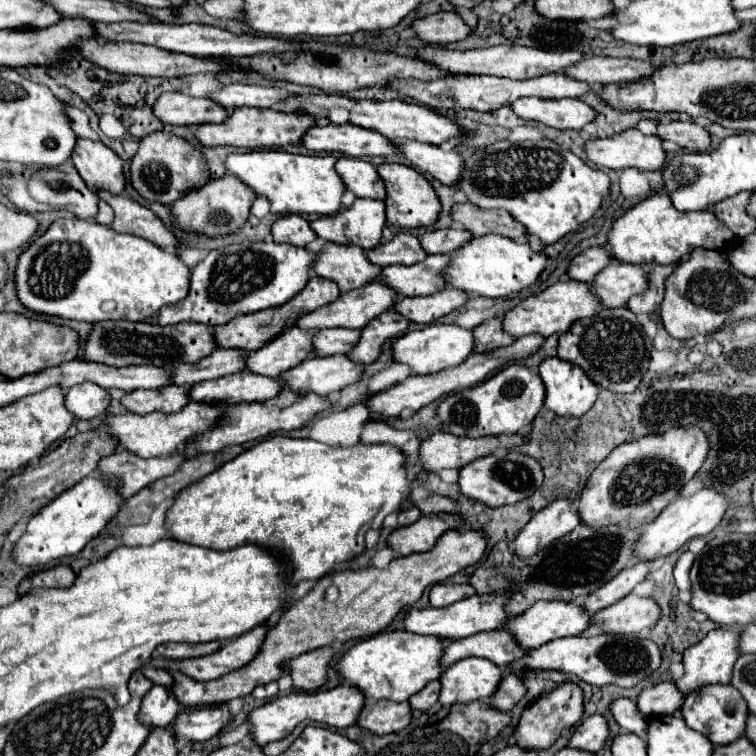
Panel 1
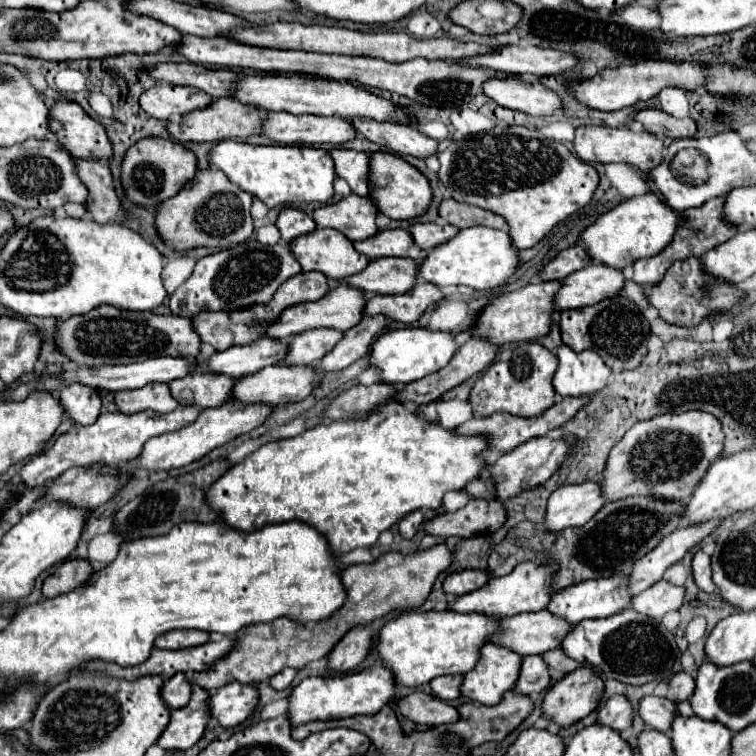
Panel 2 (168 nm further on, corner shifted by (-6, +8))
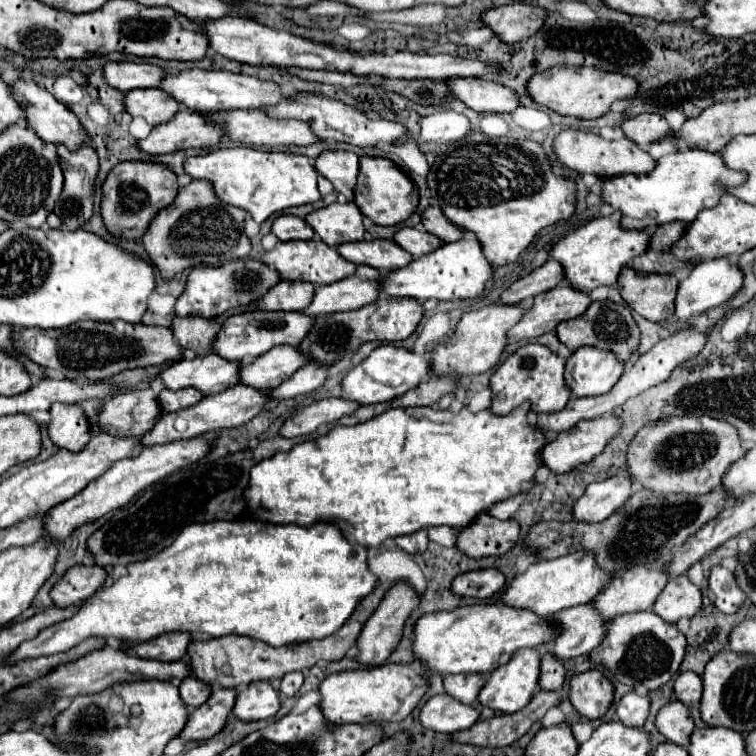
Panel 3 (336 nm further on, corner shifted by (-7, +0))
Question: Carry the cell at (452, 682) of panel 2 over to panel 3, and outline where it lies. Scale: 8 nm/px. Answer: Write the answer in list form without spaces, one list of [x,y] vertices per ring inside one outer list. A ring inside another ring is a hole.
[[[459,673],[459,675],[445,675],[443,683],[445,683],[445,691],[451,697],[463,703],[475,703],[479,691],[487,683],[487,677],[479,673]]]

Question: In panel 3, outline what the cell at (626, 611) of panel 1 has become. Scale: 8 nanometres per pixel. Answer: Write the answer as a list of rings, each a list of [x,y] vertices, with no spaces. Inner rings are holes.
[[[681,573],[671,577],[667,589],[663,589],[659,601],[655,601],[653,611],[665,621],[675,623],[683,617],[695,617],[701,605],[701,589],[689,581],[687,573]]]

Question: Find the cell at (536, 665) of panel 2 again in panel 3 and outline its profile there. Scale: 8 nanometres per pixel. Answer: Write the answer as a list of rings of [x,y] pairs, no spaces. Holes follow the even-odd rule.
[[[553,653],[543,655],[543,673],[541,673],[541,689],[547,691],[559,691],[563,687],[567,669],[561,659],[557,659]]]

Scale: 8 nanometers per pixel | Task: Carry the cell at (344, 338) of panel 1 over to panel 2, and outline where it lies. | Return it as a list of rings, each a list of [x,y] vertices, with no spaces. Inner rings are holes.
[[[312,329],[306,333],[296,335],[290,341],[290,353],[286,355],[286,363],[318,363],[320,357],[324,357],[330,349],[334,349],[334,345],[338,343],[338,339],[342,339],[342,331],[338,329]]]

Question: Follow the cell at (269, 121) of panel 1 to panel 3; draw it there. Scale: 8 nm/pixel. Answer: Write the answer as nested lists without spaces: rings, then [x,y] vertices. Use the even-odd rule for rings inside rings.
[[[183,109],[171,121],[153,127],[145,139],[137,141],[137,147],[149,155],[165,155],[189,147],[215,147],[221,137],[223,133],[211,121],[205,121],[203,113]]]

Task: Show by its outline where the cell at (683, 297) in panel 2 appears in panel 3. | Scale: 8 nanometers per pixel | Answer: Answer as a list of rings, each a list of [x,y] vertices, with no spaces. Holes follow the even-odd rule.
[[[629,265],[621,269],[617,289],[623,301],[649,321],[665,321],[673,315],[677,279],[667,273],[637,273]]]

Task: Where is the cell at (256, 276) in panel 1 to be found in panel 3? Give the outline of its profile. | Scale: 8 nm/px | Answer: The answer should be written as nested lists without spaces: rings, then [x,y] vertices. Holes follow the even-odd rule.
[[[249,259],[249,261],[231,261],[225,263],[221,267],[195,267],[189,277],[187,277],[187,285],[185,291],[181,293],[181,297],[177,299],[177,307],[175,313],[179,317],[185,315],[199,315],[199,317],[219,317],[223,315],[227,309],[235,309],[235,307],[243,307],[249,305],[253,301],[257,301],[259,297],[263,297],[263,293],[267,293],[267,289],[271,289],[275,283],[279,281],[279,273],[275,273],[275,269],[263,267],[261,261],[257,259]]]

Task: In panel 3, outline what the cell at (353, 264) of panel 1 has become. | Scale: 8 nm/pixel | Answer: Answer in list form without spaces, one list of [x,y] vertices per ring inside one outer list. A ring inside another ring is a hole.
[[[311,239],[311,241],[287,241],[287,243],[277,243],[271,251],[265,251],[261,255],[261,263],[275,267],[281,279],[289,281],[307,281],[313,285],[323,285],[323,281],[339,281],[339,277],[345,277],[355,269],[353,263],[343,259],[333,247],[323,245],[321,239]]]

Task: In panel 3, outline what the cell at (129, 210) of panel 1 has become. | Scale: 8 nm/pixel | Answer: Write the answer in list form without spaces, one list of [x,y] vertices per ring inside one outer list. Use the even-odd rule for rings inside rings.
[[[83,143],[77,151],[69,151],[65,145],[57,145],[57,155],[59,155],[61,171],[65,175],[65,183],[63,183],[63,191],[55,203],[53,213],[63,221],[65,229],[75,231],[93,215],[93,183],[99,171],[97,153],[89,143]]]

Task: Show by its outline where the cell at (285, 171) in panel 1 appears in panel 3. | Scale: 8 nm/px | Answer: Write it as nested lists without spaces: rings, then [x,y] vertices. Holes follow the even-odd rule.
[[[225,147],[213,149],[207,155],[189,157],[183,163],[191,179],[205,179],[213,185],[219,201],[245,209],[257,223],[287,207],[315,203],[321,199],[317,191],[317,171],[305,155],[283,151],[259,151],[251,147]]]

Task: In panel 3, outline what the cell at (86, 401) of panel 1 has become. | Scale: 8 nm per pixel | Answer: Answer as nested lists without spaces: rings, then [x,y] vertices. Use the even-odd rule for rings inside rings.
[[[51,405],[49,413],[51,421],[47,423],[47,431],[53,445],[71,453],[79,453],[91,439],[83,409],[77,405]]]

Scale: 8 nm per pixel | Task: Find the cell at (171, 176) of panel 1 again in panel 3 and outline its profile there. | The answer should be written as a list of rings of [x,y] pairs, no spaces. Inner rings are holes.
[[[123,161],[111,169],[107,179],[103,181],[101,193],[101,217],[107,231],[119,239],[135,241],[143,237],[157,211],[171,205],[171,201],[177,197],[177,183],[175,175],[165,165]]]

